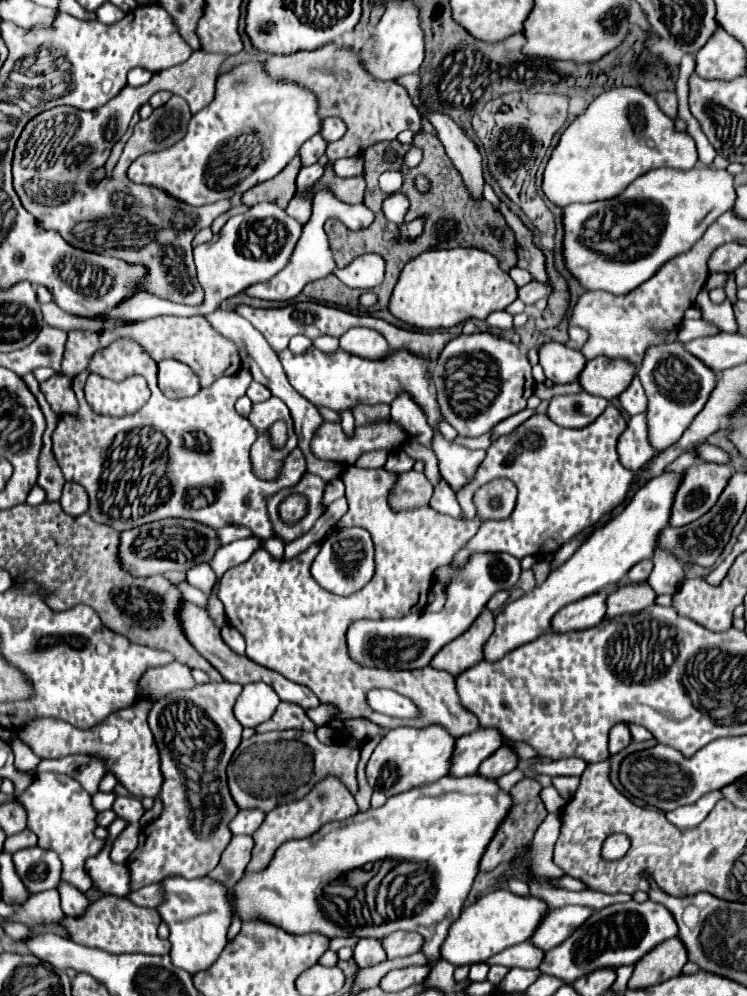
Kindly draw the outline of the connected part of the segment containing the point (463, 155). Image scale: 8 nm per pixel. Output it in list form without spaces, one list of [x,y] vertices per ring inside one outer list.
[[[429,112],[429,120],[435,126],[447,156],[451,158],[467,190],[471,192],[471,198],[475,202],[483,200],[485,180],[483,180],[483,168],[481,168],[481,154],[477,152],[475,144],[463,134],[463,130],[449,116],[439,112]]]

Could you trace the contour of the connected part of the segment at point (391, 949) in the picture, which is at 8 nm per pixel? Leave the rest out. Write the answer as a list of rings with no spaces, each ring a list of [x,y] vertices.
[[[393,932],[387,938],[383,938],[381,944],[387,952],[387,958],[393,960],[393,958],[401,958],[401,956],[419,952],[421,944],[423,944],[423,936],[419,936],[415,932]]]

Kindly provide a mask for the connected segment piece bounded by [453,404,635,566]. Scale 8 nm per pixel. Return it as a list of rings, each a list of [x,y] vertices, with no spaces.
[[[609,404],[603,416],[587,428],[563,428],[547,414],[533,414],[509,436],[501,436],[493,442],[473,482],[457,494],[463,518],[477,516],[473,494],[495,478],[513,480],[519,490],[517,506],[507,520],[481,522],[479,532],[457,552],[453,564],[465,564],[471,552],[509,552],[515,558],[553,554],[595,524],[607,510],[623,500],[635,476],[623,468],[617,454],[617,442],[625,428],[627,422],[623,414]]]

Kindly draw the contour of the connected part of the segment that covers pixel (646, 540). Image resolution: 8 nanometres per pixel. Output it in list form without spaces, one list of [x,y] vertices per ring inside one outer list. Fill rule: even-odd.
[[[663,472],[661,476],[649,480],[635,492],[631,504],[621,514],[617,514],[603,528],[595,530],[561,568],[549,574],[549,578],[541,586],[507,604],[497,614],[495,632],[485,644],[485,660],[499,660],[517,646],[539,638],[549,630],[551,618],[557,610],[561,610],[569,602],[577,602],[589,594],[603,590],[603,586],[623,580],[633,564],[651,558],[659,544],[659,532],[669,526],[671,504],[675,500],[675,492],[679,490],[681,478],[681,472]]]

